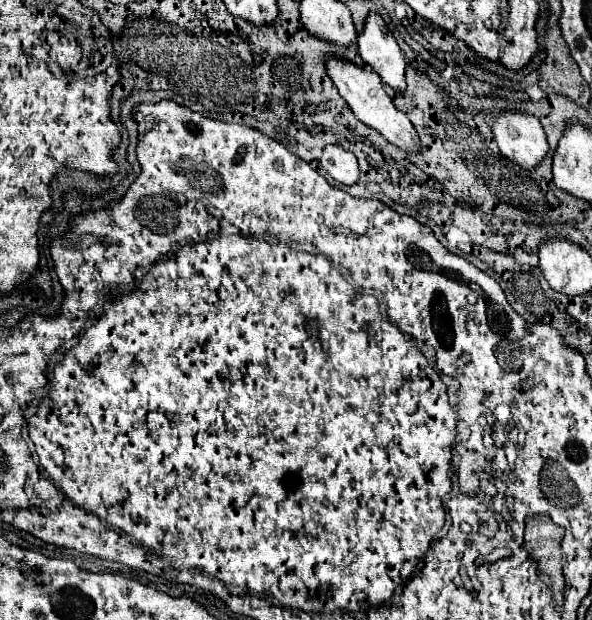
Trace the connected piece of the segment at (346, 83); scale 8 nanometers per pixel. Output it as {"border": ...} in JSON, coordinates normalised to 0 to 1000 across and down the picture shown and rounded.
{"border":[[[554,95],[551,98],[551,111],[554,111],[554,121],[561,124],[564,137],[571,140],[574,153],[584,160],[588,173],[595,176],[595,182],[601,185],[605,195],[611,195],[615,202],[635,208],[639,215],[645,215],[645,221],[669,234],[672,240],[693,247],[693,250],[706,250],[713,240],[709,240],[709,227],[706,227],[706,215],[699,208],[699,202],[693,198],[693,192],[686,189],[686,182],[676,182],[662,160],[652,153],[649,140],[645,140],[645,131],[639,124],[639,118],[632,118],[628,111],[608,111],[601,108],[598,102],[584,98],[584,95]]]}

